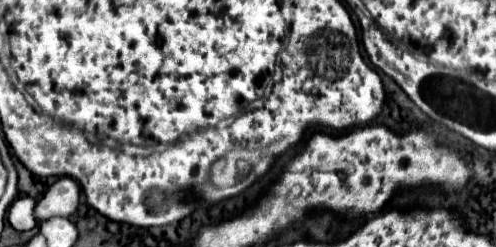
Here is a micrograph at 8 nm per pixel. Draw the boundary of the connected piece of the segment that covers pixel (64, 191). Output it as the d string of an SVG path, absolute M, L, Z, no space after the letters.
M61 177L55 181L43 199L35 207L37 221L45 221L47 217L69 217L79 207L81 187L71 177Z

